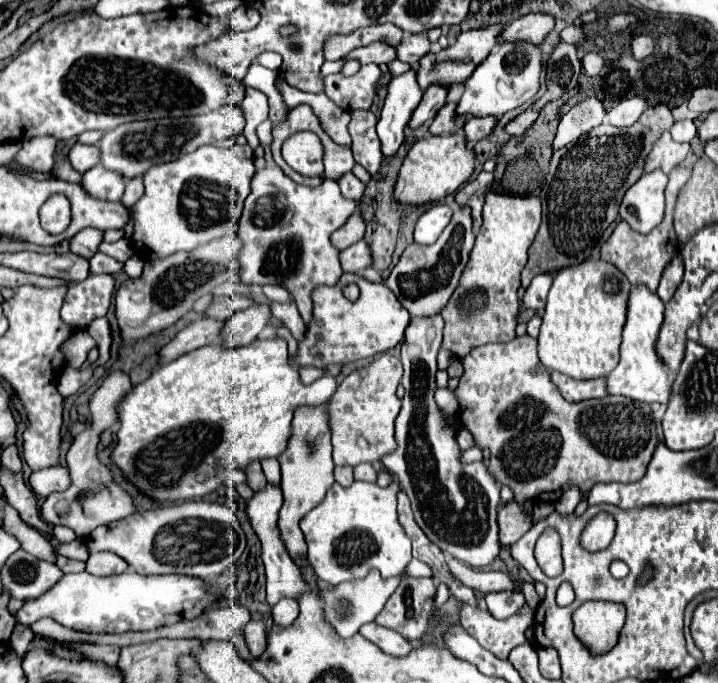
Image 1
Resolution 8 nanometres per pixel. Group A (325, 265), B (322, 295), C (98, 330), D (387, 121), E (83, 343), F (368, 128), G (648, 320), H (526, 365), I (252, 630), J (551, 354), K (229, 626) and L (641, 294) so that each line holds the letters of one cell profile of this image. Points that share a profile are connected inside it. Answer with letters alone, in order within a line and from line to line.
A
B
C
D
E
F
G L
H
I
J
K

